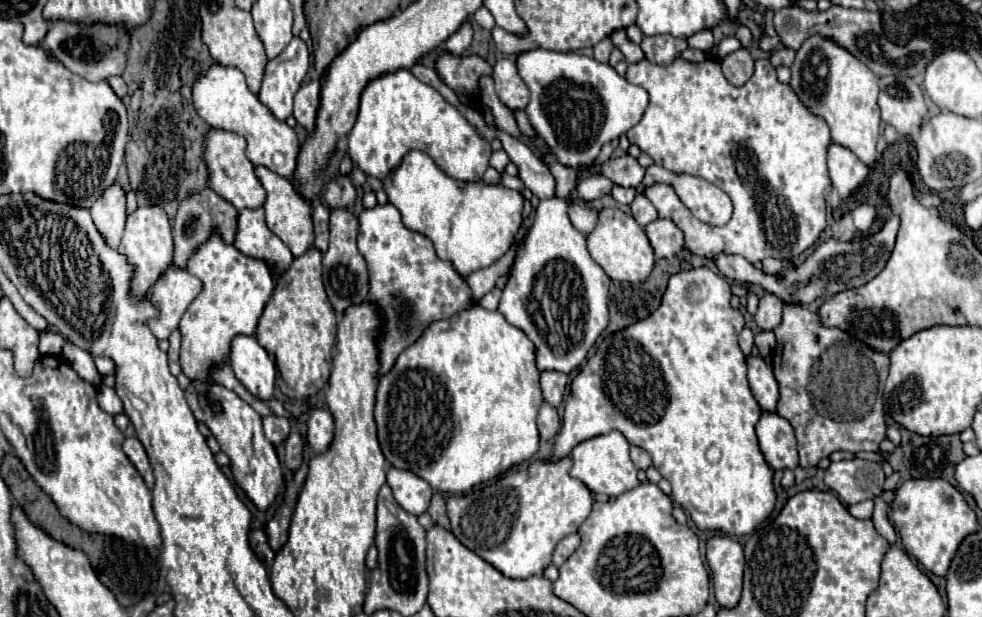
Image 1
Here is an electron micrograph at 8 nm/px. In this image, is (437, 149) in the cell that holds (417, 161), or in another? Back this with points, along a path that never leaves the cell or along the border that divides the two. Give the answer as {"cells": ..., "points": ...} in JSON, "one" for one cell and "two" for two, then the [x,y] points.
{"cells":"two","points":[[382,180],[391,170],[399,166],[401,160],[411,150],[426,152],[443,172],[457,180],[477,181],[483,179]]}

